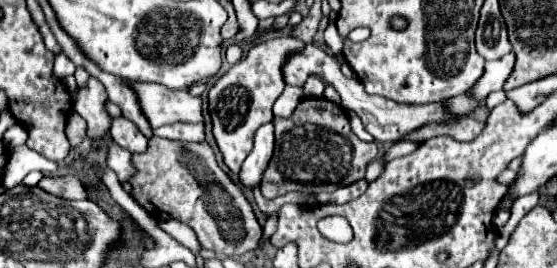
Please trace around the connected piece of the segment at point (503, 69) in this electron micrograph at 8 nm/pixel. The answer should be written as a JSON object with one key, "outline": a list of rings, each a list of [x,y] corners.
{"outline":[[[513,52],[505,54],[505,58],[499,58],[495,62],[487,62],[485,64],[485,74],[473,86],[473,98],[485,100],[487,94],[491,94],[495,90],[503,90],[509,74],[513,72],[513,62],[515,62]]]}

